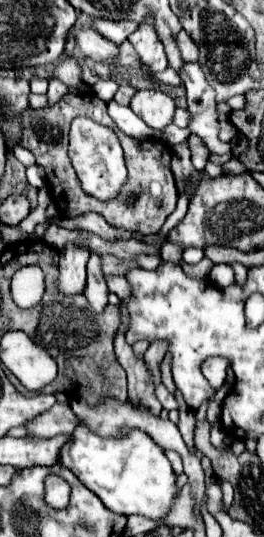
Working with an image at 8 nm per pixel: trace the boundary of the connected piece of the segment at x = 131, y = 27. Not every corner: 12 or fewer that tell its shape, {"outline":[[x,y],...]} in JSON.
{"outline":[[94,18],[92,28],[122,44],[138,28],[130,20]]}

